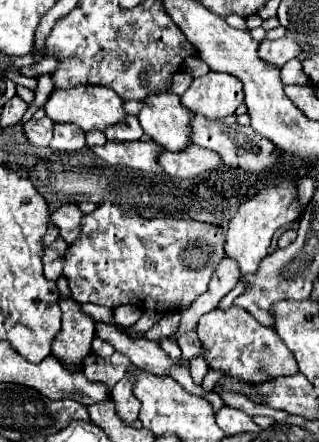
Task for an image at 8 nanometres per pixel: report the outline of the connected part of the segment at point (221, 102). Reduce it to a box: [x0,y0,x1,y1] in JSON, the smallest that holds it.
[182,71,244,121]

